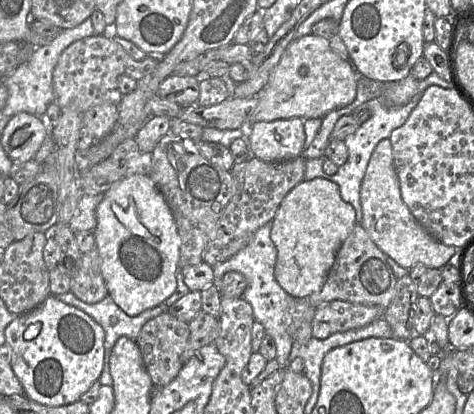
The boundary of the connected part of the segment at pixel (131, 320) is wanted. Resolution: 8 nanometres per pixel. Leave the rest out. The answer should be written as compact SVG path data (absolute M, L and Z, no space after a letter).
M72 291L55 295L60 301L72 305L90 315L105 331L105 355L110 358L113 347L121 336L136 340L144 324L152 318L166 312L169 307L158 305L147 309L137 316L129 316L106 296L100 302L89 304L78 299Z

